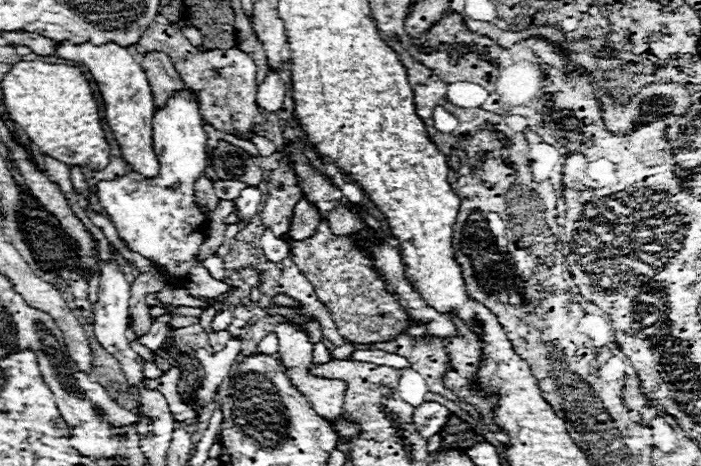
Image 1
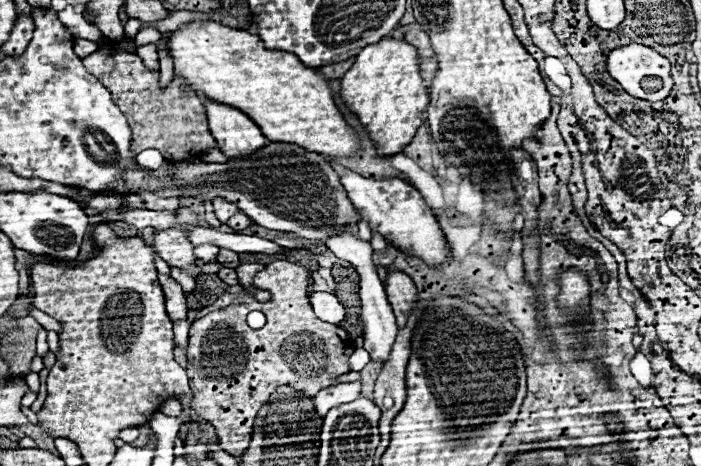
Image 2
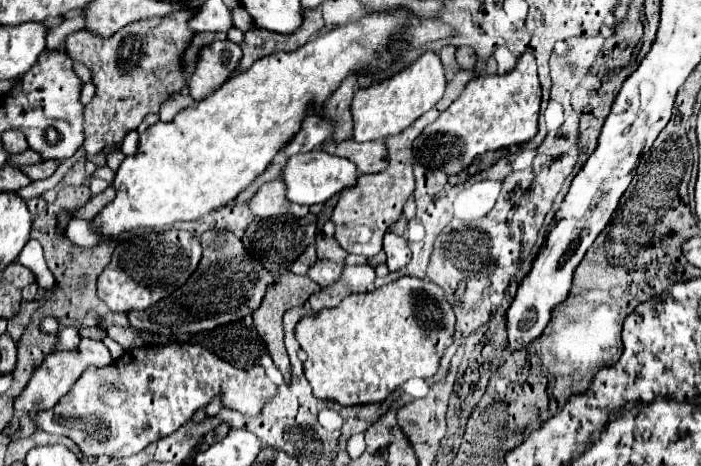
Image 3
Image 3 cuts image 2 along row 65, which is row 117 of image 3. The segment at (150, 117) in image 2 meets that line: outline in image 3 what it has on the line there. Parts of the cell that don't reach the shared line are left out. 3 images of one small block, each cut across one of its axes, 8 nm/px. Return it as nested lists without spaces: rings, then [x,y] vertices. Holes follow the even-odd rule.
[[[172,12],[170,16],[138,20],[110,38],[92,36],[86,30],[74,32],[64,42],[72,62],[82,62],[92,72],[96,96],[84,108],[84,150],[86,154],[118,146],[130,130],[136,130],[146,114],[158,112],[160,104],[186,86],[180,56],[192,40],[188,20],[194,12]]]

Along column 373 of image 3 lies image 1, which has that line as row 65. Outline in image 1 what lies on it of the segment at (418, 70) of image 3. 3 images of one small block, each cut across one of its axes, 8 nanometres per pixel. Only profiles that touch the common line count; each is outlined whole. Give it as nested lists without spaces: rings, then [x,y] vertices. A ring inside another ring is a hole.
[[[60,42],[56,50],[58,58],[68,58],[84,64],[90,74],[94,76],[102,100],[106,104],[106,122],[120,144],[120,150],[124,154],[124,160],[132,164],[132,170],[146,176],[154,178],[160,174],[160,162],[156,158],[154,146],[152,146],[152,118],[154,118],[154,98],[152,90],[148,84],[148,78],[142,70],[142,66],[132,58],[128,48],[122,48],[114,42],[94,46],[94,44],[80,44],[74,46],[70,42]]]

